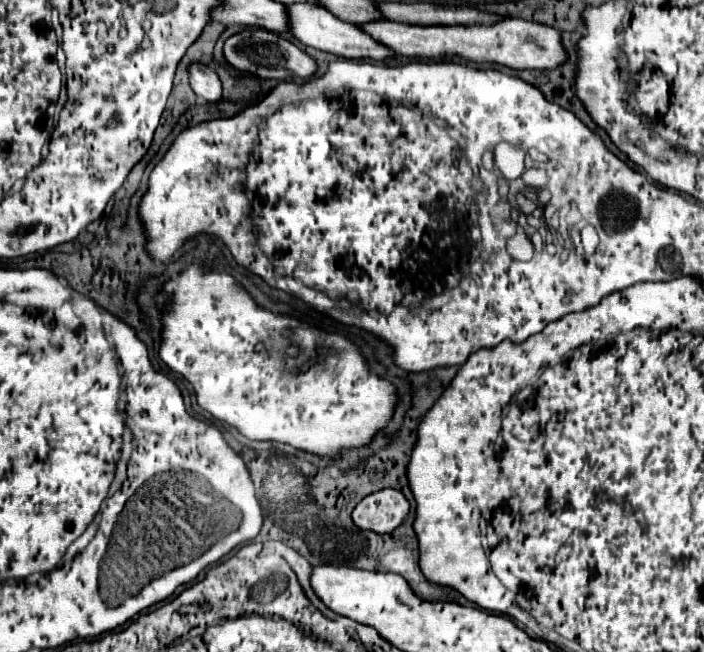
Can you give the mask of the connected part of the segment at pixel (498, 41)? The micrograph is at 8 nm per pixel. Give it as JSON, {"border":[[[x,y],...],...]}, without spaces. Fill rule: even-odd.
{"border":[[[506,18],[494,24],[454,24],[454,26],[412,26],[390,20],[372,20],[360,26],[368,36],[386,48],[406,56],[440,58],[446,54],[458,54],[462,58],[482,62],[498,62],[516,70],[552,70],[566,60],[566,52],[560,44],[560,32],[538,22],[520,18]]]}

